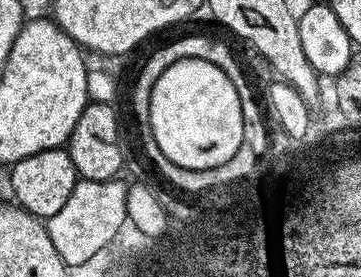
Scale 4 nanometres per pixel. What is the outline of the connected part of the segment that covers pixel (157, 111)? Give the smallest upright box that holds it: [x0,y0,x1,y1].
[150,59,244,169]

